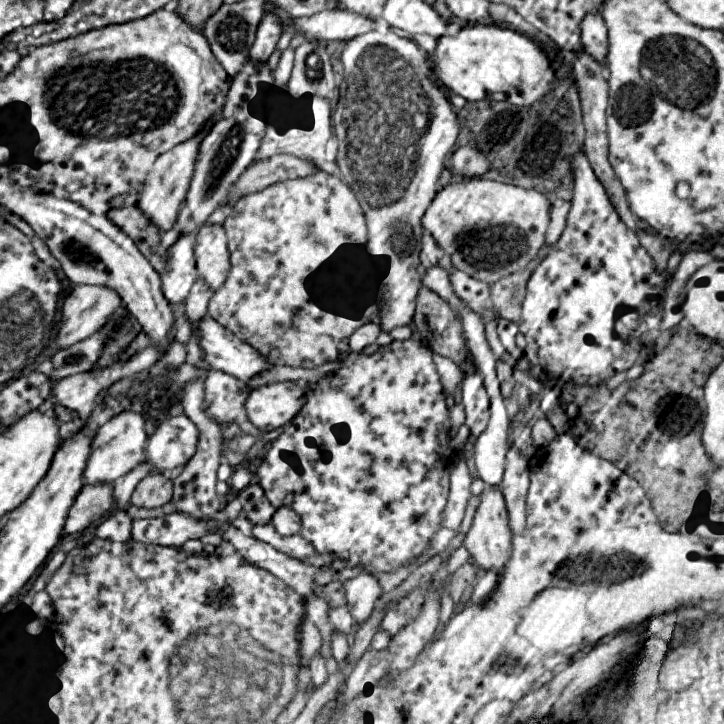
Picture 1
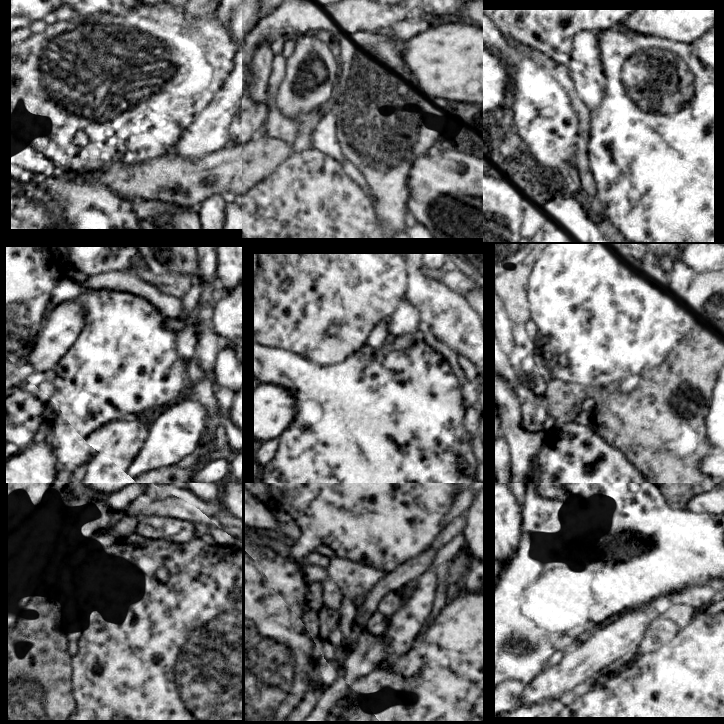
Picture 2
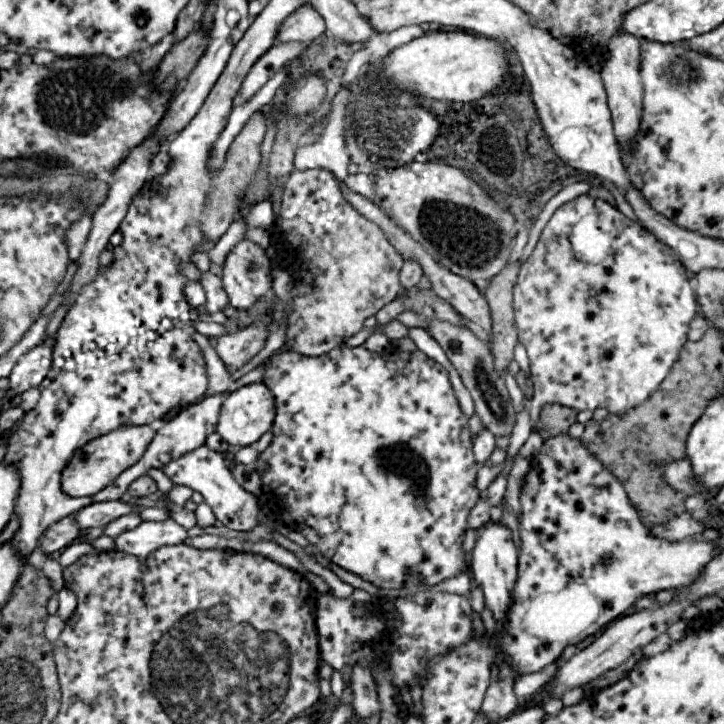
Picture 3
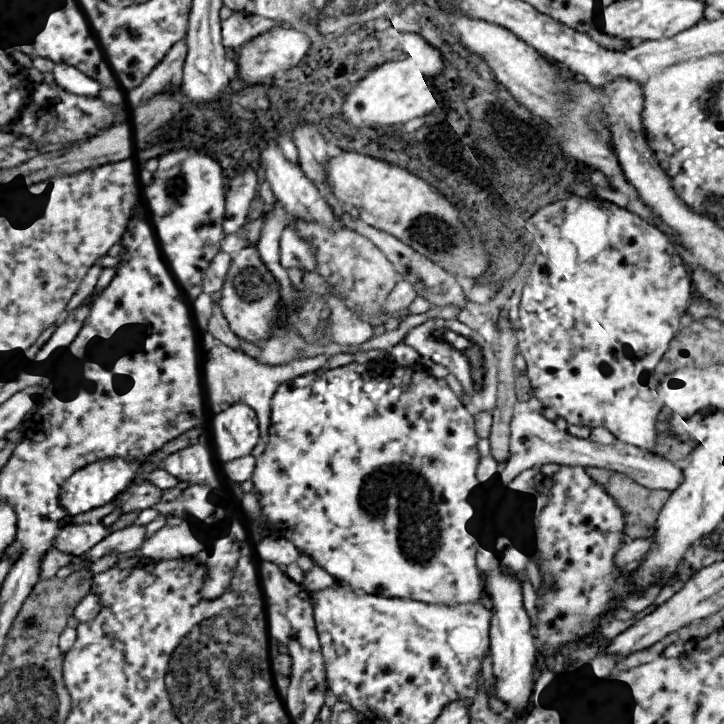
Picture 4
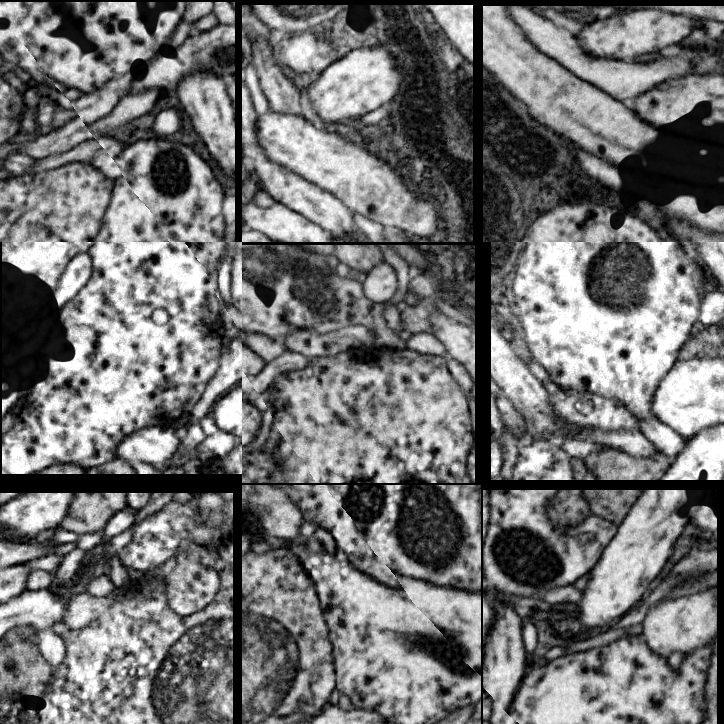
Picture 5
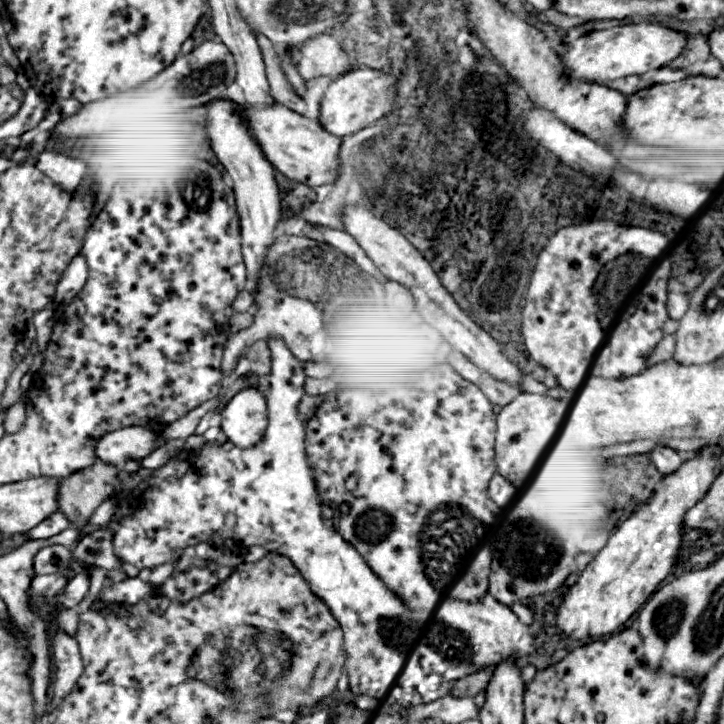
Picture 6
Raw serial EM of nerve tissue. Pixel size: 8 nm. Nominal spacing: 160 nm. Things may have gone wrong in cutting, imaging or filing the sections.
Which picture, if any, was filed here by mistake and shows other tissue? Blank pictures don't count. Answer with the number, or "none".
none

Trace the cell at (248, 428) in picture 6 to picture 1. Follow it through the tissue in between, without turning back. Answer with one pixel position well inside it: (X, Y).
(273, 405)

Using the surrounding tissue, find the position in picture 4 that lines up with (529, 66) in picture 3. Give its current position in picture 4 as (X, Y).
(514, 57)

